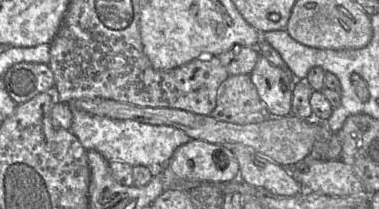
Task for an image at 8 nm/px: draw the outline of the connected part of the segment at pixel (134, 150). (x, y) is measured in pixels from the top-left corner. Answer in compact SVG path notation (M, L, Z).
M72 107L72 112L73 121L70 132L78 138L87 151L98 151L109 162L123 161L132 167L143 165L155 172L169 162L177 148L191 140L185 132L172 126L95 116L76 107Z

